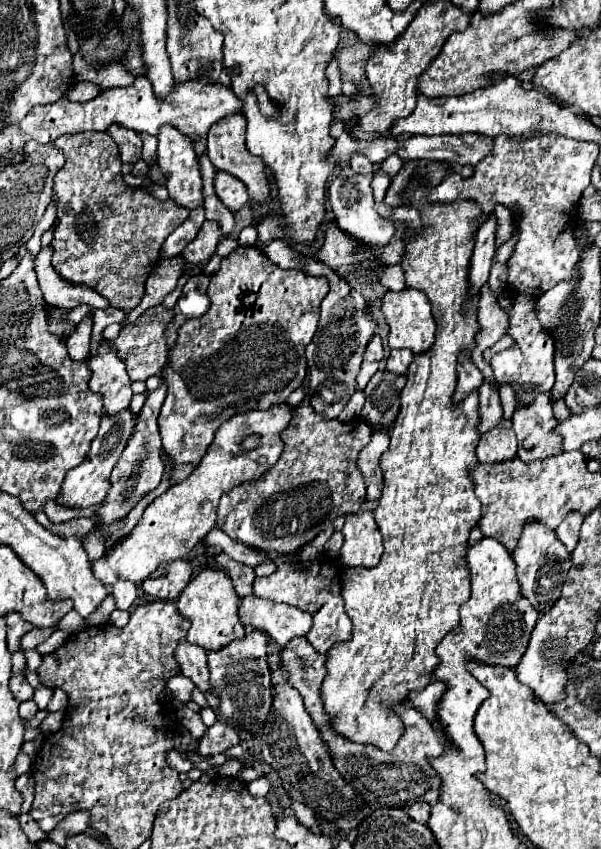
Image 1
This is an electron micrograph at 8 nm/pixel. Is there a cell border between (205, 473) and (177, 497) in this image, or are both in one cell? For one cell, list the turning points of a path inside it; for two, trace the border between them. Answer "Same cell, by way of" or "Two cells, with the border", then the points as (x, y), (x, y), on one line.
Same cell, by way of (194, 491)

